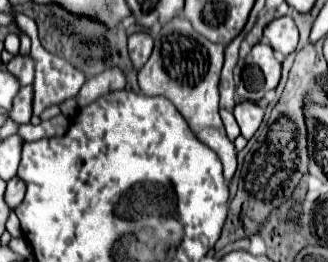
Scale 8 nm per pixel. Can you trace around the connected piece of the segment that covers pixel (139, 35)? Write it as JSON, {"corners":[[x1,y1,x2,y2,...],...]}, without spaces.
{"corners":[[135,32,129,36,129,56,137,70,147,62,151,50,153,50,153,38,149,32]]}

